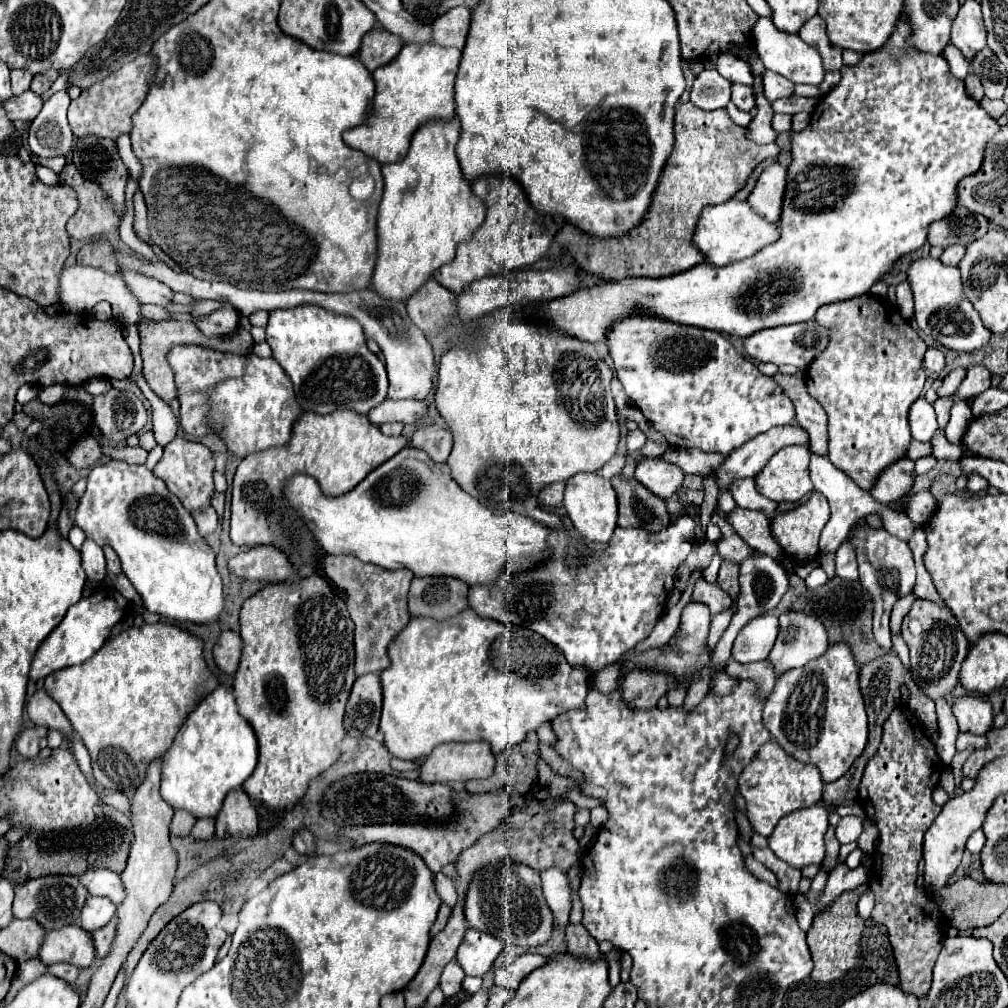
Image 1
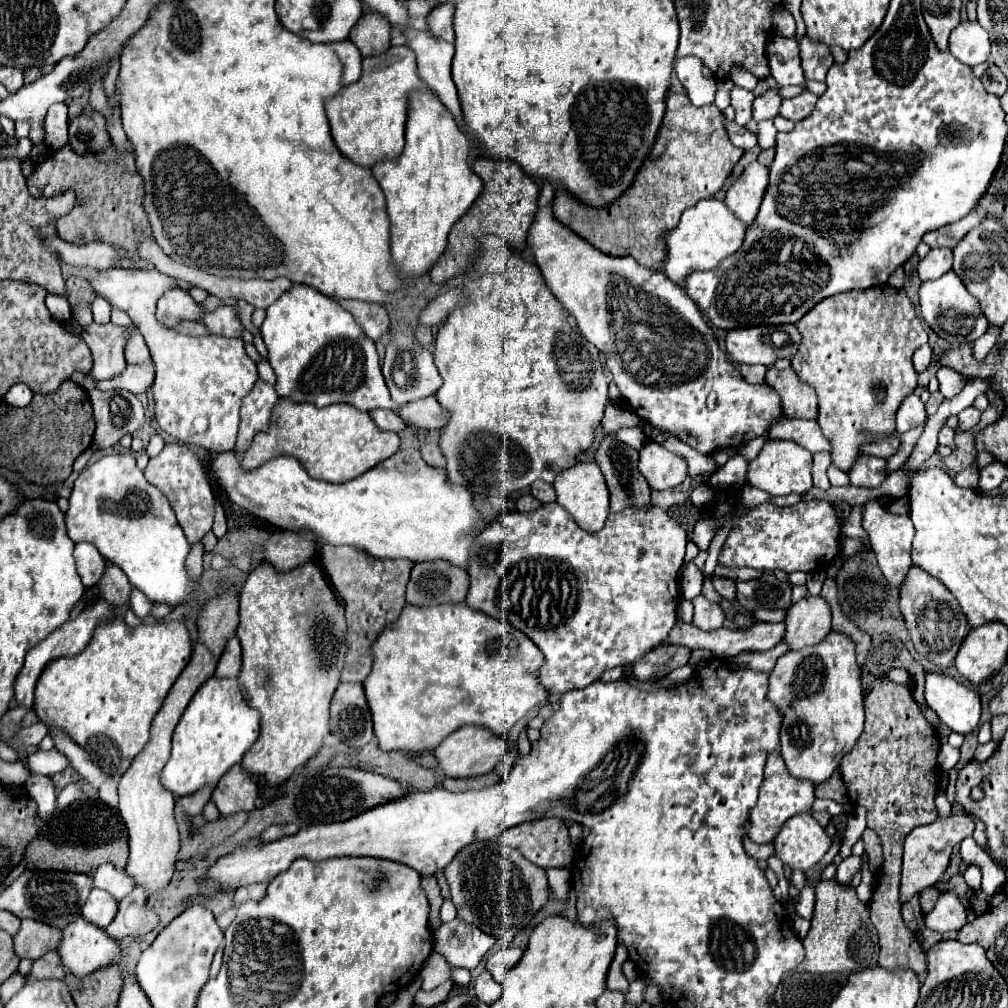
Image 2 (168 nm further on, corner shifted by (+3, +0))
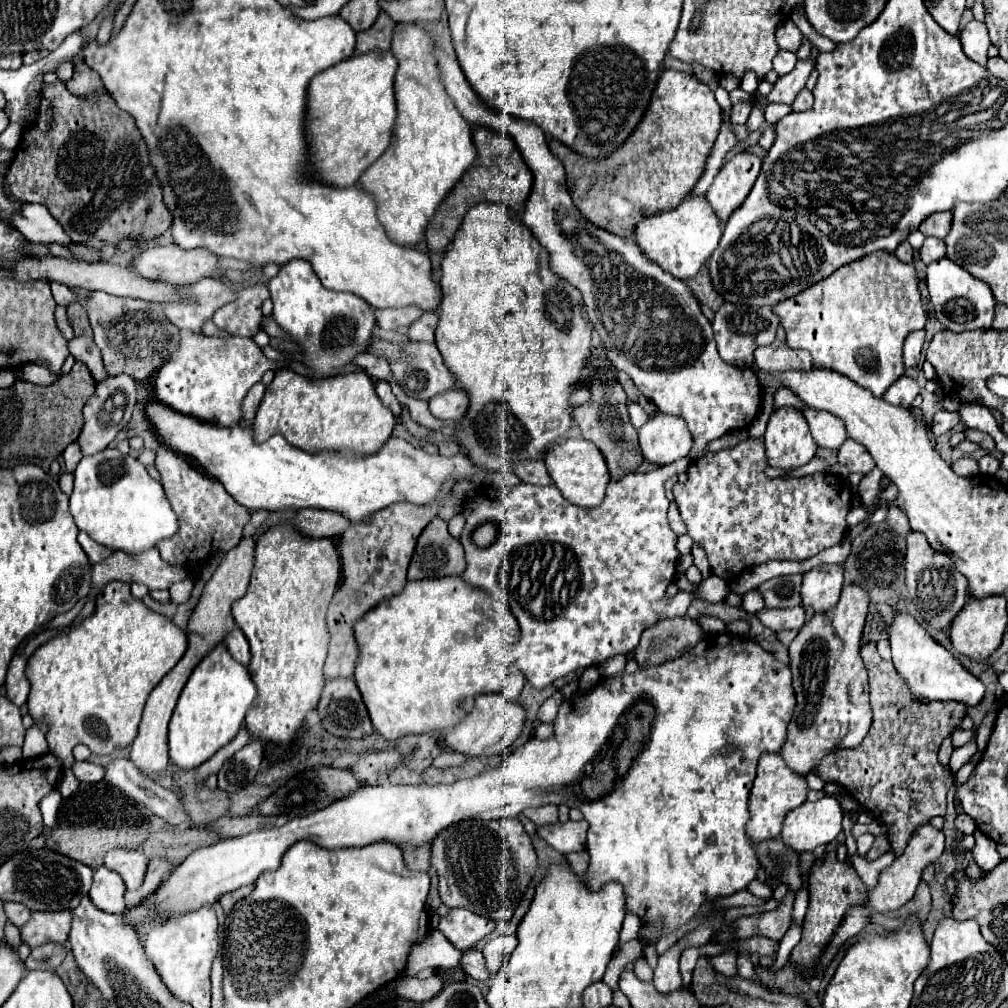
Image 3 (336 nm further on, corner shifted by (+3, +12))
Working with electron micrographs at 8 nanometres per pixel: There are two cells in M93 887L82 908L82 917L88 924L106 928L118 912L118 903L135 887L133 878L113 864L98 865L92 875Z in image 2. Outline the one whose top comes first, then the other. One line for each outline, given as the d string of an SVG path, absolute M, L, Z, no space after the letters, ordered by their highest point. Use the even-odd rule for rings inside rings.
M113 864L98 865L92 875L93 887L105 890L119 903L126 898L135 887L133 878L125 870L117 869Z
M92 887L91 893L82 908L82 917L88 924L106 928L118 912L118 902L105 890Z

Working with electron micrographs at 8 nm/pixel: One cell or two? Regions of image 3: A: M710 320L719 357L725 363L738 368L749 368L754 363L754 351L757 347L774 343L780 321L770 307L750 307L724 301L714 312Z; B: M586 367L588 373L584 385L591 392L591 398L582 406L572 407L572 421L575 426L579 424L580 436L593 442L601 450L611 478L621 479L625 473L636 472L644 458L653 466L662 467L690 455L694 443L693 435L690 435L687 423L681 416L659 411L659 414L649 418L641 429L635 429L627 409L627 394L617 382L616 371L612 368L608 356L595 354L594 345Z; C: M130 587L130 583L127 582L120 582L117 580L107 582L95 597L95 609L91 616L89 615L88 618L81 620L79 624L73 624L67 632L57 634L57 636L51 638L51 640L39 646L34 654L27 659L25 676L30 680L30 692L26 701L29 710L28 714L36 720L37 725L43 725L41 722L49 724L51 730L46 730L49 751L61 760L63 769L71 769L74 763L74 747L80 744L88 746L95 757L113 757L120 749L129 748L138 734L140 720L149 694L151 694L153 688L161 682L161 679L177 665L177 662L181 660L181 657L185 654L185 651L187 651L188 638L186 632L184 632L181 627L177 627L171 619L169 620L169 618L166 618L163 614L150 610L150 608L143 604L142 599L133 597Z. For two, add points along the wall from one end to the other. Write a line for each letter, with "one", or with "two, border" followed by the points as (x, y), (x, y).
A: one
B: two, border (638, 429), (638, 446), (644, 457)
C: one

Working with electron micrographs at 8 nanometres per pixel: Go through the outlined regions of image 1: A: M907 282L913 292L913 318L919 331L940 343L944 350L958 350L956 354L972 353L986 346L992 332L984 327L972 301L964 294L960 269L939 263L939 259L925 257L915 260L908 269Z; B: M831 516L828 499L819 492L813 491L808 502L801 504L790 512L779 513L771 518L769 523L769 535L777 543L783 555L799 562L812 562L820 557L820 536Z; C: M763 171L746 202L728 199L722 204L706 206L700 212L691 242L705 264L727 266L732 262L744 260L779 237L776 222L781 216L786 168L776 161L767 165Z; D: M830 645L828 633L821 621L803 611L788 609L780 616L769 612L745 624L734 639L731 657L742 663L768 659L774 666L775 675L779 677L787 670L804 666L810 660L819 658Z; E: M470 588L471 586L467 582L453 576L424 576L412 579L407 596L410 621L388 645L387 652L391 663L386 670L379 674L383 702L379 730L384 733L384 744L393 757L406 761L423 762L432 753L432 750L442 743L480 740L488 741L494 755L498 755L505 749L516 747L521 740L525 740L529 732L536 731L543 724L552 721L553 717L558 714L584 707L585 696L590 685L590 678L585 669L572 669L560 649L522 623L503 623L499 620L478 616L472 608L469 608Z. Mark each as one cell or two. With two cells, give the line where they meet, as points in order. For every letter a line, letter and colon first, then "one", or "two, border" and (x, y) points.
A: one
B: one
C: two, border (746, 201), (748, 206), (757, 215), (769, 222), (775, 223)
D: two, border (779, 616), (778, 632), (767, 658)
E: two, border (468, 607), (441, 620), (423, 616), (411, 617)

